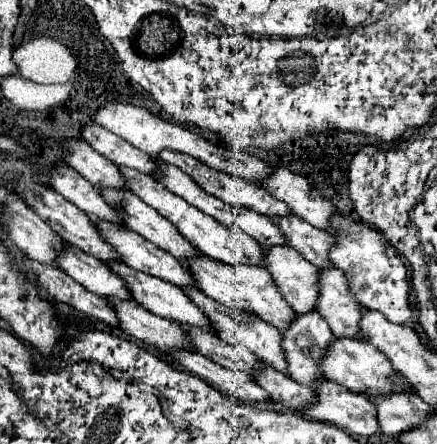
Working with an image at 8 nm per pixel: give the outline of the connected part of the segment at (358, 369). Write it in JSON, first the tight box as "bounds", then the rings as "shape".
{"bounds":[318,338,410,394],"shape":[[[356,338],[332,340],[318,362],[318,370],[332,382],[342,382],[342,386],[360,394],[386,394],[390,390],[398,390],[398,386],[410,386],[400,374],[394,374],[394,370],[390,370],[390,362],[386,362],[380,350],[374,350],[374,346],[368,346]]]}

